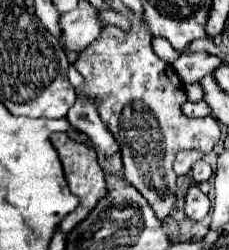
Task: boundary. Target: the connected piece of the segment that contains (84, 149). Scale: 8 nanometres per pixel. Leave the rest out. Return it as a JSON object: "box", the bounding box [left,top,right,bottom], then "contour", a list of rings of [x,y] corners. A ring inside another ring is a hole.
{"box":[50,133,108,233],"contour":[[[52,133],[52,135],[50,135],[50,141],[52,141],[54,149],[58,151],[60,161],[62,161],[62,165],[64,165],[64,173],[66,173],[66,181],[68,181],[68,185],[70,185],[70,191],[80,197],[80,205],[78,205],[70,215],[66,215],[64,221],[60,223],[60,229],[62,229],[64,233],[68,233],[68,231],[72,231],[72,229],[76,227],[76,223],[80,223],[80,221],[84,221],[84,219],[88,217],[88,211],[92,211],[92,207],[96,207],[96,203],[98,203],[108,191],[106,191],[104,171],[100,169],[100,165],[98,165],[98,161],[96,161],[96,151],[94,151],[94,149],[90,149],[86,143],[72,141],[66,133]]]}

